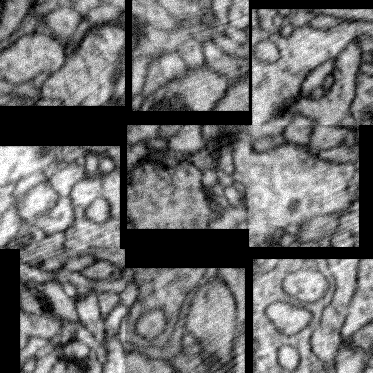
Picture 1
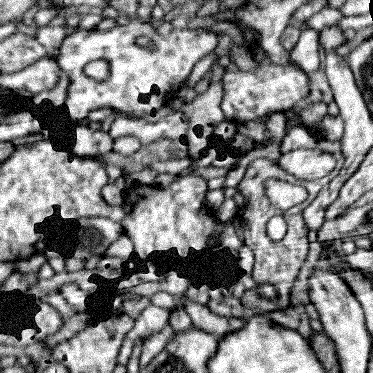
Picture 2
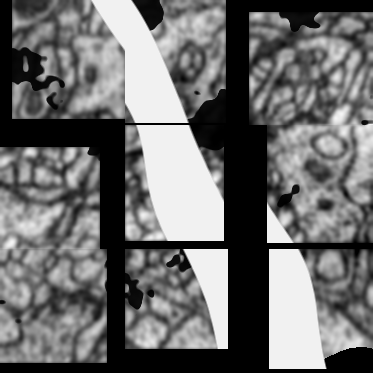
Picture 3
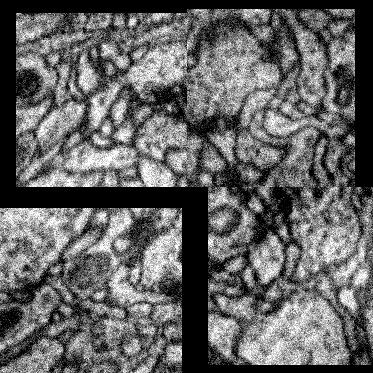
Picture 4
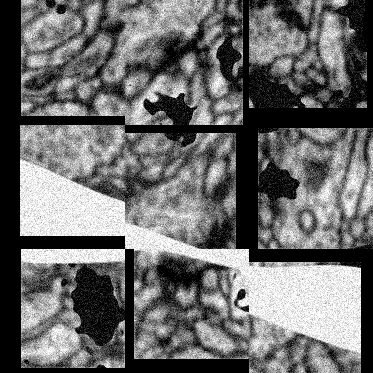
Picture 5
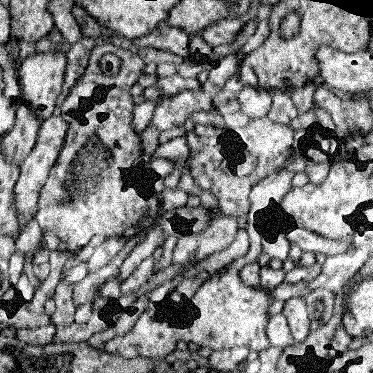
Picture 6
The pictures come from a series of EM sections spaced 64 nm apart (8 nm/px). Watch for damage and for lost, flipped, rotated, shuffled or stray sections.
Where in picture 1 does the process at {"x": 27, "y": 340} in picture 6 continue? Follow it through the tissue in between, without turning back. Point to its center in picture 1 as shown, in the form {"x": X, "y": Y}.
{"x": 99, "y": 272}

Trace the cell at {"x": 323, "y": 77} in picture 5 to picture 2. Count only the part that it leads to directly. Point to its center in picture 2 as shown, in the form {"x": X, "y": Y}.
{"x": 333, "y": 128}

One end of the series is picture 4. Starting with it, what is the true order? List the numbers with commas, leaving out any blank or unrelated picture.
4, 5, 2, 1, 3, 6

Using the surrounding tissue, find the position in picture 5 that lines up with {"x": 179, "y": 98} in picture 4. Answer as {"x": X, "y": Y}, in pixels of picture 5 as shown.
{"x": 188, "y": 56}

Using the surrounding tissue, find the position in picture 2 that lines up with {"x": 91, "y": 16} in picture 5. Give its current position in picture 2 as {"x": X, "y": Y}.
{"x": 51, "y": 49}

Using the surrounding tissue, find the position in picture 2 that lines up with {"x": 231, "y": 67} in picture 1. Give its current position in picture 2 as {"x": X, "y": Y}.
{"x": 220, "y": 327}

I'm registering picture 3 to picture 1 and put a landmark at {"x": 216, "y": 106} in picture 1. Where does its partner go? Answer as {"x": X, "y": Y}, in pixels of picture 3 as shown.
{"x": 161, "y": 343}

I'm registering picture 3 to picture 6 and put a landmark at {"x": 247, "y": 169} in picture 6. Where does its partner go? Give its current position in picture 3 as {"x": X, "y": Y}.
{"x": 78, "y": 243}

